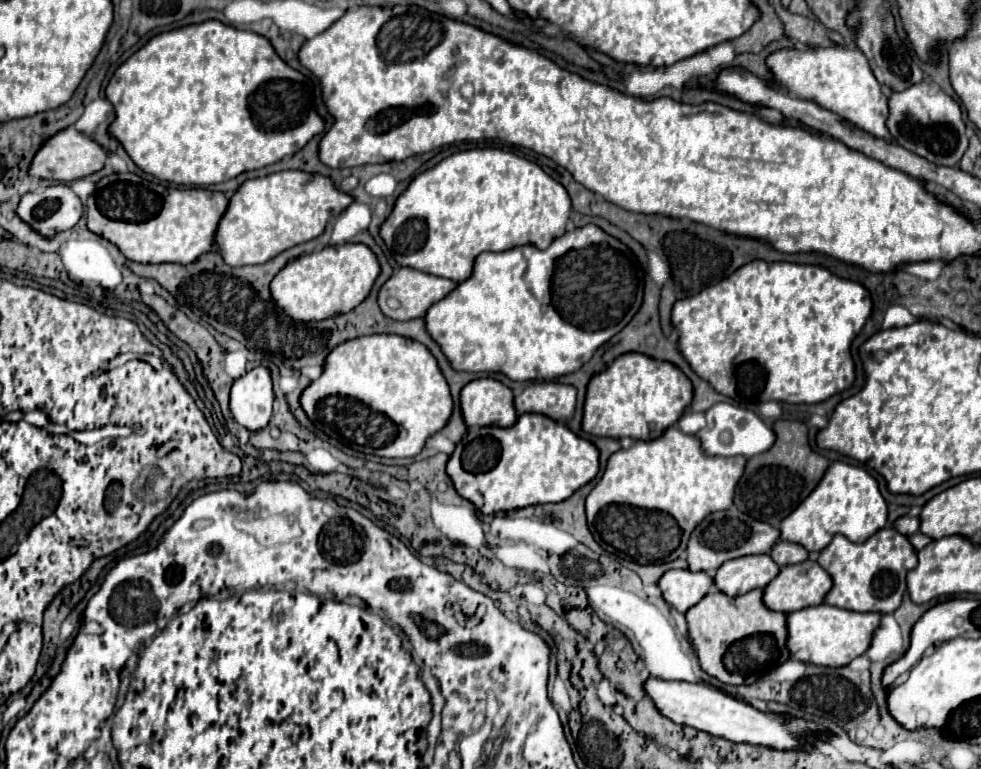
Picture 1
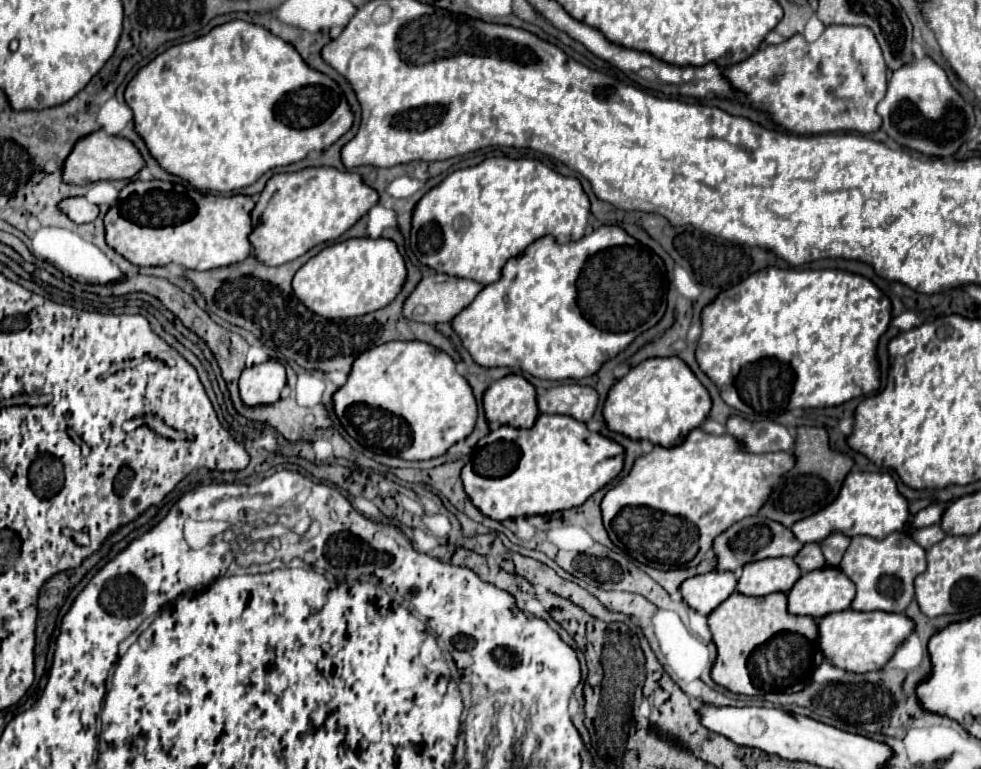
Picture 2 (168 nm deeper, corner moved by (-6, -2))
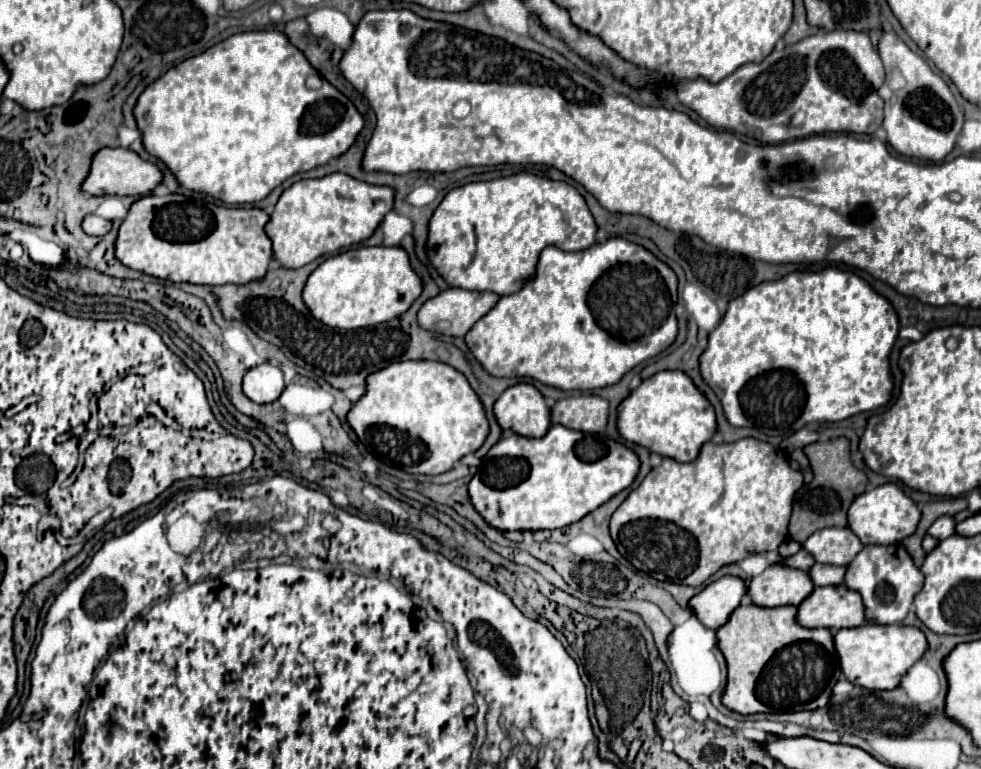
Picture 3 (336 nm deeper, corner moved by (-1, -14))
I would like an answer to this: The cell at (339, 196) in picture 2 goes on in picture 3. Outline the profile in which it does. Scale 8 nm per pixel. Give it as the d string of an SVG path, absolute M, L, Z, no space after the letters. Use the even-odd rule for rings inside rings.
M342 172L314 180L298 180L286 188L264 226L272 240L272 260L284 268L300 268L324 254L366 240L386 212L392 210L394 190L354 180Z

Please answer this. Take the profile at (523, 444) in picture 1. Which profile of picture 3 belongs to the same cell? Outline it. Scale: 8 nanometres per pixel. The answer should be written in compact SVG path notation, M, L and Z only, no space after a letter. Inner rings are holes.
M554 424L542 438L526 438L510 434L506 440L496 442L488 454L482 458L482 466L468 484L470 502L476 512L496 530L552 530L564 528L572 522L582 520L586 514L608 502L614 494L628 488L636 478L640 468L638 456L624 448L622 444L584 434L578 430L568 430L566 426Z

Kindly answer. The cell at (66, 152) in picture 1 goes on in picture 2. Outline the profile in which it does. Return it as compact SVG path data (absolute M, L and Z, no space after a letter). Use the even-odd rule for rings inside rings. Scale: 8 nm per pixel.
M97 130L77 142L65 162L63 180L69 184L89 184L97 180L131 180L139 174L143 166L145 160L131 140L121 136L109 136L105 130Z

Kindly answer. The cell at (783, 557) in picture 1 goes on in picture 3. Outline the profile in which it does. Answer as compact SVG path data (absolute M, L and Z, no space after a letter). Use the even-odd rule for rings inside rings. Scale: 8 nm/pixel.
M814 564L808 574L812 578L812 582L816 586L836 586L836 584L842 584L844 582L844 574L846 568L840 568L840 566L830 566L830 564Z

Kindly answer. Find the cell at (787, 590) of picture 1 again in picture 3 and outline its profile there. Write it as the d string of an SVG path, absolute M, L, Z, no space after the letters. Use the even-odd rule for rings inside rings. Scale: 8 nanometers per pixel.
M816 586L798 606L796 620L804 628L854 628L864 624L864 608L858 592L840 586Z

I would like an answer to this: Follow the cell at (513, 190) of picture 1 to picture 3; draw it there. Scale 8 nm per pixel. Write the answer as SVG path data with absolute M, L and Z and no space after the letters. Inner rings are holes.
M520 172L514 176L488 182L472 182L450 190L428 222L428 240L424 250L430 264L448 282L448 286L478 292L488 290L498 296L506 296L520 290L522 284L530 276L534 276L534 268L542 248L556 246L564 252L578 252L592 246L594 236L594 218L586 206L586 200L578 194L574 186Z

